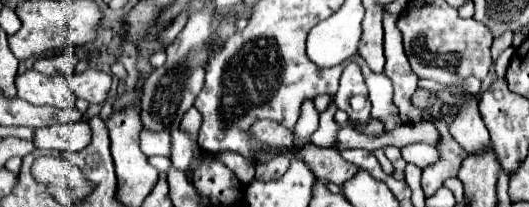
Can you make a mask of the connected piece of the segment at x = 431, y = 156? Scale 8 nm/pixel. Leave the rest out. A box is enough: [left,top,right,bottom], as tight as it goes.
[401,144,439,170]

